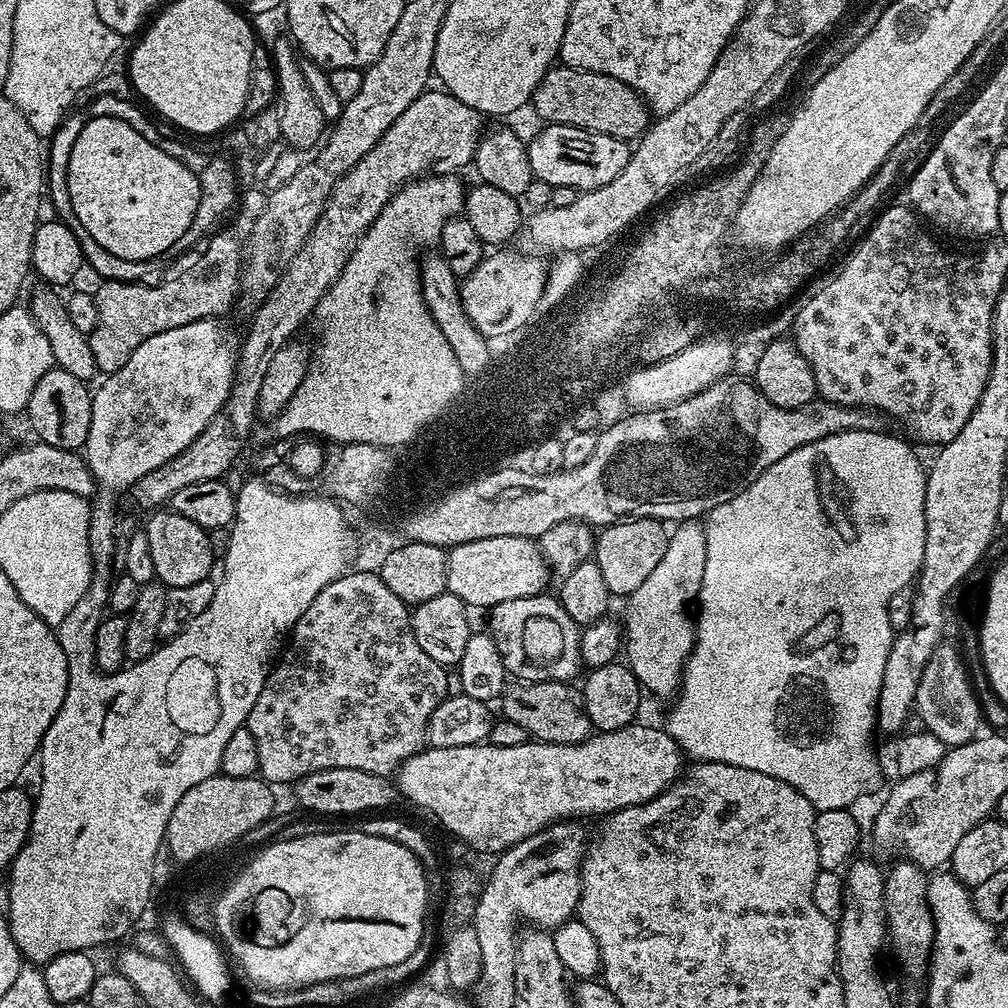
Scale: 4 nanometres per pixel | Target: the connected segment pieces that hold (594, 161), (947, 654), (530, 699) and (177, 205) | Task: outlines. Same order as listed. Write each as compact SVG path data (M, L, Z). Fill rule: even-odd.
M544 124L533 140L527 141L530 170L533 177L549 186L574 186L580 192L589 192L614 182L626 166L630 148L625 141L610 138L606 134L588 132L565 124Z
M949 642L941 643L934 650L926 669L922 672L916 691L916 702L914 705L917 717L928 731L946 748L964 745L979 735L982 717L980 715L980 704L977 702L976 694L968 677L967 665L964 663L963 655L959 649Z
M563 680L520 682L503 693L503 719L518 722L529 737L553 744L577 744L593 735L594 729L586 714L583 691L575 683ZM576 687L576 688L575 688Z
M112 117L85 119L81 133L73 144L68 170L69 194L74 214L86 228L90 238L110 255L126 260L148 260L163 252L186 234L200 198L199 178L178 158L171 157L151 142L146 142L137 130Z

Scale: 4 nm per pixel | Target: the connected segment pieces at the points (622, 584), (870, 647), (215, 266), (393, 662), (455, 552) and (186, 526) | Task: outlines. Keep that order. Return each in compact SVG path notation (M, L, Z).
M629 518L618 524L609 524L601 532L604 533L596 536L596 565L598 570L602 570L602 578L606 581L609 593L613 597L626 598L638 590L642 582L646 582L646 577L654 571L654 566L658 566L662 554L666 554L669 529L658 520Z
M854 430L853 432L843 432L842 434L830 434L830 438L818 438L818 442L810 442L806 446L798 446L798 450L794 450L790 454L786 454L786 458L774 462L774 466L770 466L757 480L750 482L750 486L742 489L733 500L722 502L722 506L718 506L713 512L707 513L706 523L704 524L704 533L706 534L706 570L702 570L698 611L694 616L696 645L692 647L692 652L688 655L687 662L684 663L684 674L680 677L678 695L674 700L676 705L669 710L668 724L666 723L666 730L672 735L674 742L679 746L681 753L685 757L693 756L691 759L696 762L717 760L730 766L742 766L746 770L758 770L758 774L770 774L774 778L778 778L782 782L797 788L815 806L817 812L838 810L839 808L851 809L853 807L852 803L859 796L864 796L867 792L874 791L880 784L880 764L876 761L875 754L872 753L872 728L874 732L874 729L877 727L876 703L882 690L882 678L886 674L886 658L890 658L890 650L892 649L892 641L894 639L894 633L890 626L888 607L890 606L890 598L894 598L894 594L898 594L898 590L909 587L919 577L922 558L926 550L926 514L924 513L924 507L926 506L927 477L925 465L920 465L920 460L916 457L916 452L910 445L900 444L900 440L896 436L884 435L883 431L863 432L862 430Z
M228 232L215 236L207 241L208 249L185 272L161 284L104 280L101 288L95 290L97 324L87 337L101 373L111 374L126 366L130 354L134 354L146 338L154 338L154 334L162 334L162 330L174 330L174 326L219 317L219 312L226 311L232 300L234 304L240 286L242 244Z
M349 570L339 576L334 582L330 582L306 606L306 610L298 618L295 628L290 633L290 643L286 651L279 657L278 663L268 673L268 680L262 686L262 694L258 694L258 702L254 702L254 710L250 710L247 727L250 734L254 734L254 742L258 742L258 762L260 763L259 775L269 785L288 784L309 776L318 770L330 770L331 768L349 768L350 770L362 770L370 774L388 776L395 773L401 764L405 764L411 756L425 747L426 726L430 722L430 714L449 695L448 676L445 665L434 662L422 646L418 646L418 638L414 638L412 629L412 613L409 605L393 594L390 586L382 582L382 578L375 571L355 572Z
M527 536L478 538L474 542L456 544L447 549L447 553L447 591L453 592L472 610L490 610L498 602L510 602L510 598L541 595L550 577L550 569L540 555L537 541Z
M156 510L149 516L152 517L149 518L148 525L143 525L142 530L146 538L150 538L150 555L154 561L156 580L165 589L194 586L194 582L202 582L213 575L214 557L205 528L171 510Z

